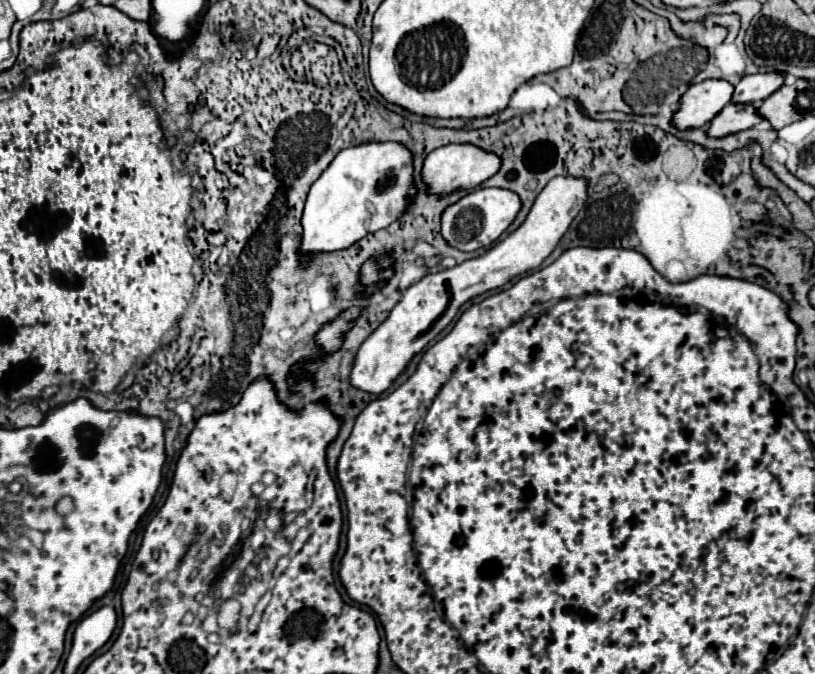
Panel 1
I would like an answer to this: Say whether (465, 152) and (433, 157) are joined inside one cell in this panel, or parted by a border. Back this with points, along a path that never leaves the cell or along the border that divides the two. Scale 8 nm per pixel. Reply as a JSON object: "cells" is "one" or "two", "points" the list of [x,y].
{"cells":"one","points":[[449,157]]}

